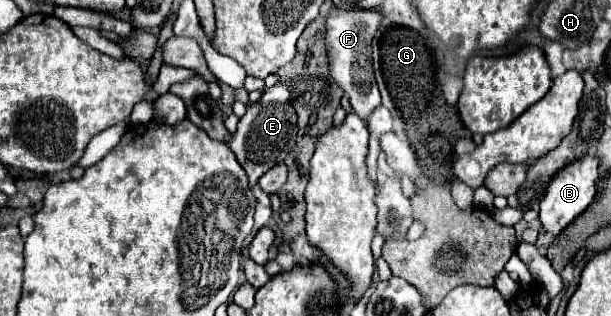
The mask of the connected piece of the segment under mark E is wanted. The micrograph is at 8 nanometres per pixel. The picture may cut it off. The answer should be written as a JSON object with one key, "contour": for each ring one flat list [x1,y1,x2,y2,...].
{"contour":[[275,84,273,88,263,92,259,102,247,104,247,112,239,120,237,132,233,134,229,148,235,152,239,164,243,166,251,188,269,168,285,160,285,156,295,148,295,136,297,136,297,114,289,102,287,86]]}

